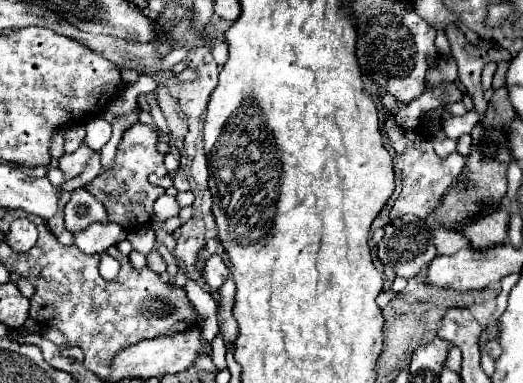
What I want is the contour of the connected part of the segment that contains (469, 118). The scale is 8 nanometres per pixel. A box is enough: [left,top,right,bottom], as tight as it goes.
[443,108,479,140]

